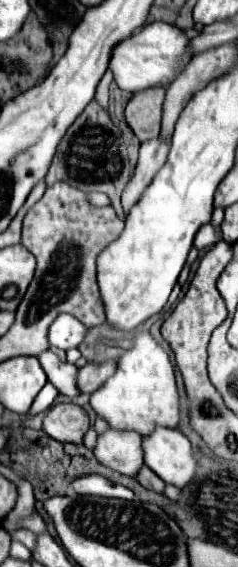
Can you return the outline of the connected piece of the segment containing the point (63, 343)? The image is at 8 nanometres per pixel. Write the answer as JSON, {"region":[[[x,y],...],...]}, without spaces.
{"region":[[[58,315],[56,321],[50,325],[48,331],[48,339],[52,347],[58,347],[62,351],[74,349],[84,341],[86,335],[86,327],[72,315]]]}

